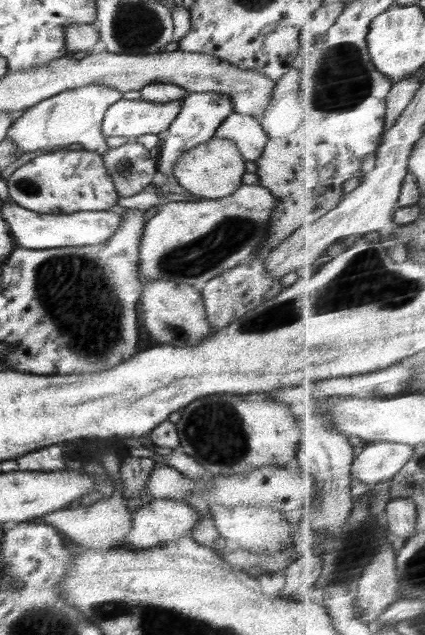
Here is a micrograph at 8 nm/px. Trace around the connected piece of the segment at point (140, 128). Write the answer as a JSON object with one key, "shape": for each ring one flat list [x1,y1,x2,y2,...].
{"shape":[[184,98,167,103,146,100,125,100,111,104,102,121,103,136,138,137,146,134,162,135,181,110]]}

